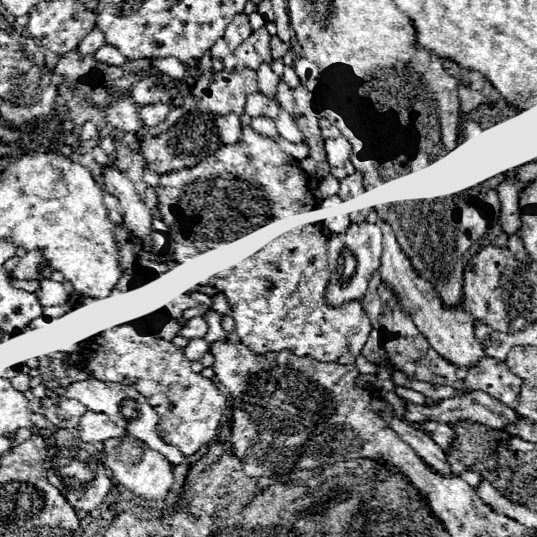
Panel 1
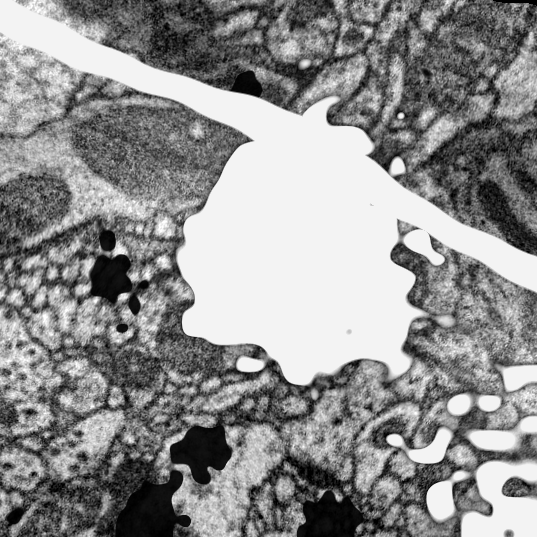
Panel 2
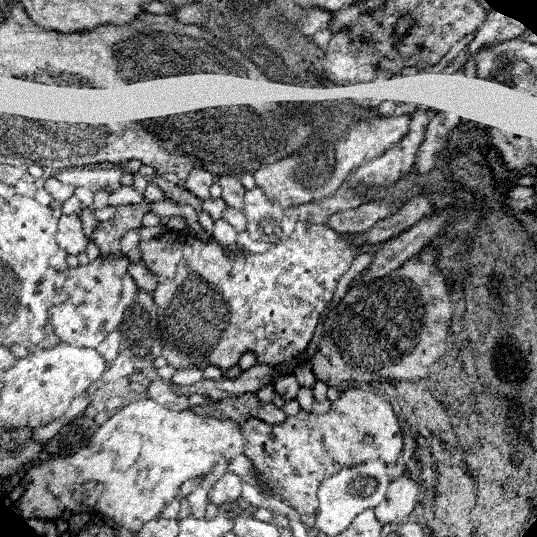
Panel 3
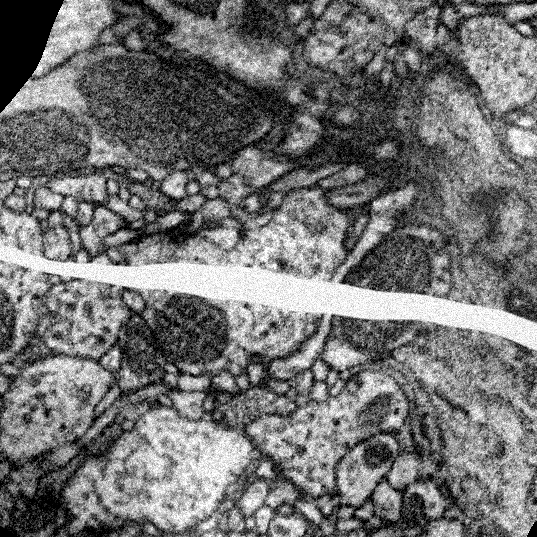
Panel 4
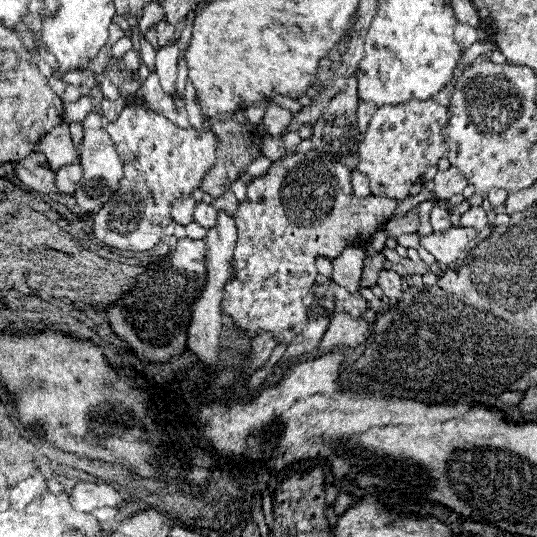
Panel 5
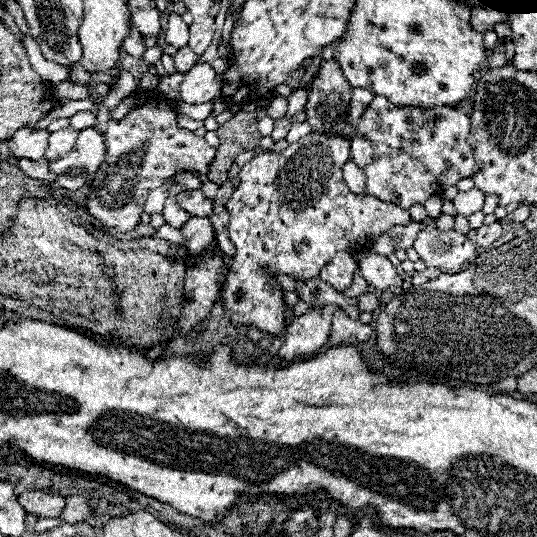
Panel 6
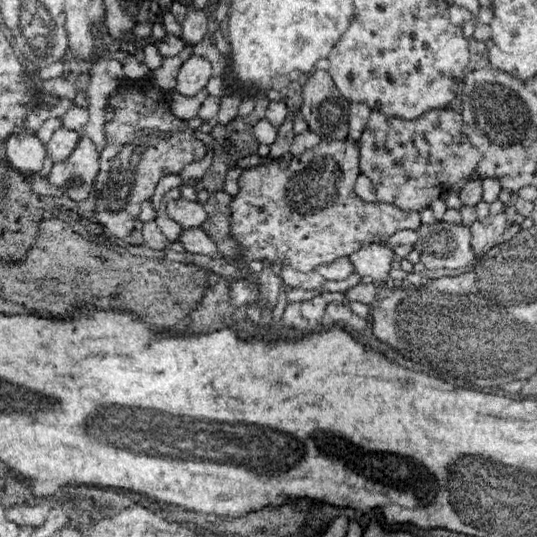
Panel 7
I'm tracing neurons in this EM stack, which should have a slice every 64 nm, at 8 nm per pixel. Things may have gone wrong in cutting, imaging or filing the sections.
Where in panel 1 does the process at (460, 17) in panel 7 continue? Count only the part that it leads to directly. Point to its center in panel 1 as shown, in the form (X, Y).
(92, 41)

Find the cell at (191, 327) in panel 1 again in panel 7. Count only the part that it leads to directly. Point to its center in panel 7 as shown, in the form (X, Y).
(189, 214)

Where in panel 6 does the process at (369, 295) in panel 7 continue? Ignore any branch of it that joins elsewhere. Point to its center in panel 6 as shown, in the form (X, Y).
(370, 302)

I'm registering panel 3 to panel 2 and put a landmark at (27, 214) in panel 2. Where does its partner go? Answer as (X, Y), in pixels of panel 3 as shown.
(52, 141)

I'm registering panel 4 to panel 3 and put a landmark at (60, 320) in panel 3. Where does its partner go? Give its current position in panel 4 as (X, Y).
(55, 338)

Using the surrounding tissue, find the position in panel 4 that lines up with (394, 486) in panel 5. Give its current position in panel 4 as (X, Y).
(261, 3)

